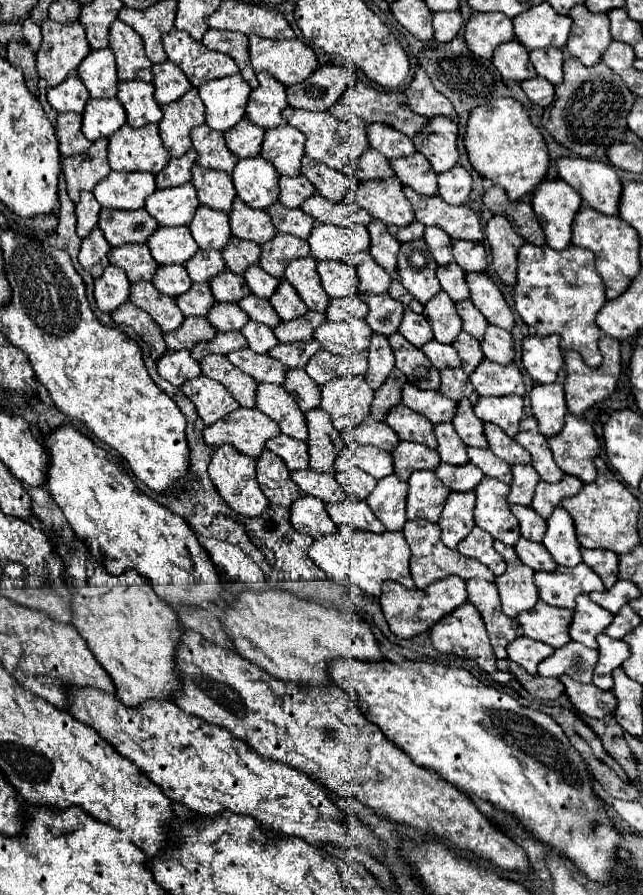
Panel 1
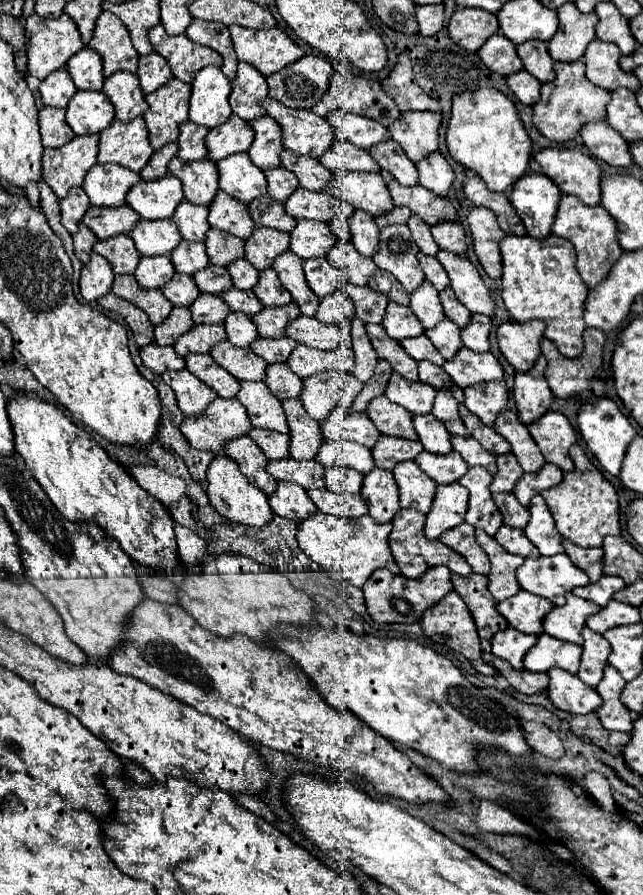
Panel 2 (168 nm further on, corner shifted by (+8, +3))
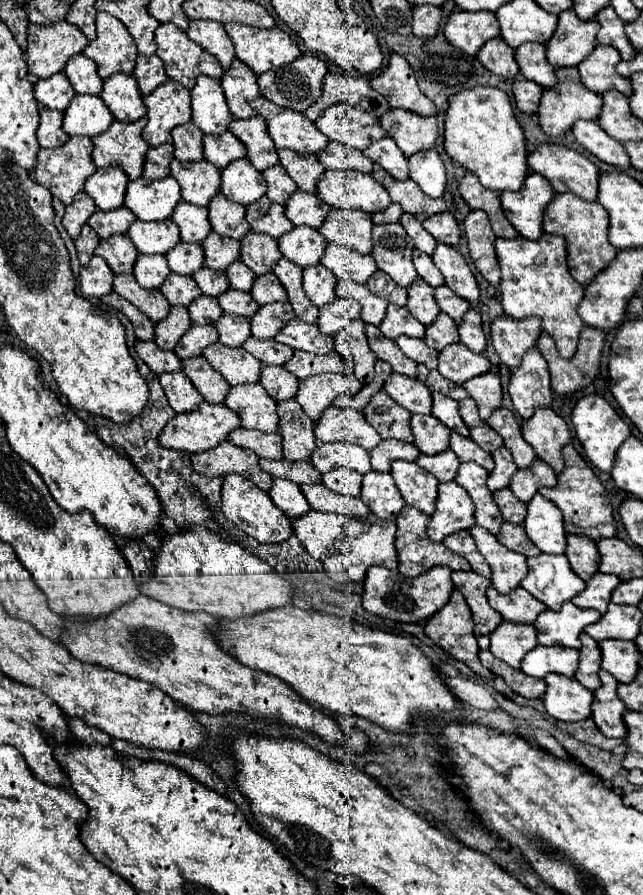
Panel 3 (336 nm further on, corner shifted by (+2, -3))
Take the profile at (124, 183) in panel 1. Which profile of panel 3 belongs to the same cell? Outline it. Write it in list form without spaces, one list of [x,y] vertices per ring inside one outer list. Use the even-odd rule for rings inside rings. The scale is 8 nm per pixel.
[[[98,168],[94,176],[86,180],[84,192],[96,202],[100,210],[114,210],[124,204],[124,192],[128,188],[128,176],[118,168]]]

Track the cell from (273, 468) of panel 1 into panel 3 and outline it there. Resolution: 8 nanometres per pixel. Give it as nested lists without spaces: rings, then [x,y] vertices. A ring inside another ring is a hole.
[[[228,440],[220,442],[212,450],[192,454],[190,464],[198,474],[204,476],[226,476],[230,472],[236,472],[250,478],[264,492],[272,488],[272,476],[260,468],[258,456],[252,450],[230,444]]]

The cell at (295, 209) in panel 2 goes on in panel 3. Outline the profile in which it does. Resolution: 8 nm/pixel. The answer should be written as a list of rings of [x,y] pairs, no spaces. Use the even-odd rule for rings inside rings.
[[[296,190],[288,202],[286,202],[286,216],[294,226],[310,226],[320,228],[332,210],[326,202],[322,202],[316,194],[308,194],[302,190]]]

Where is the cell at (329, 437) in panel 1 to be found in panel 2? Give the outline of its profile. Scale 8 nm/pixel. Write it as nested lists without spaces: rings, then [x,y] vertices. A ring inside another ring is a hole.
[[[288,398],[282,402],[284,414],[290,426],[290,458],[294,460],[308,460],[314,458],[322,444],[322,434],[320,434],[320,424],[310,418],[298,398]]]

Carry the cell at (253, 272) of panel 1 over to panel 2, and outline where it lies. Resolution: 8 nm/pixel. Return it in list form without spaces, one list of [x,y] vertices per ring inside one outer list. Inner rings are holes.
[[[240,258],[228,264],[228,272],[232,276],[234,288],[238,290],[252,290],[258,282],[258,270],[246,258]]]

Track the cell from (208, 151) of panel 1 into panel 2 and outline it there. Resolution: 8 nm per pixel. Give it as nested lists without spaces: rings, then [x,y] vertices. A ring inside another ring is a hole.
[[[182,122],[180,126],[180,136],[178,136],[178,156],[186,162],[192,160],[206,160],[206,144],[204,144],[204,136],[206,136],[208,128],[198,126],[194,122]]]

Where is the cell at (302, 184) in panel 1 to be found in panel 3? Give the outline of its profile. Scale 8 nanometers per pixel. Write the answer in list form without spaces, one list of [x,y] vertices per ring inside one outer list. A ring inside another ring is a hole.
[[[280,164],[264,170],[262,174],[264,174],[266,184],[268,184],[266,196],[268,196],[272,202],[286,204],[286,200],[298,190],[298,184],[284,172],[284,168],[282,168]]]

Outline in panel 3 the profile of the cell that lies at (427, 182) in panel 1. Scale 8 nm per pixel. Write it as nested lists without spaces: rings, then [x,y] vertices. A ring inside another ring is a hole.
[[[384,138],[384,140],[380,140],[380,142],[376,142],[376,144],[370,144],[366,150],[364,150],[364,154],[372,160],[372,162],[376,162],[376,164],[380,164],[392,178],[396,178],[396,180],[408,180],[410,178],[410,170],[408,170],[408,158],[400,152],[400,148],[396,146],[396,142],[392,140],[392,138]]]

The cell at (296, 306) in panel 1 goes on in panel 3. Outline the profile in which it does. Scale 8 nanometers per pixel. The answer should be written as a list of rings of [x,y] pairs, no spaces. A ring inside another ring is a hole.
[[[274,272],[256,276],[250,294],[252,294],[252,298],[254,298],[260,306],[272,304],[272,302],[288,302],[288,294],[284,292],[284,286],[282,286],[280,280],[274,276]]]

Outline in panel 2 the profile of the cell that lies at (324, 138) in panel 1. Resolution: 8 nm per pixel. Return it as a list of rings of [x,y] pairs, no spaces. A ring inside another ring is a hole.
[[[266,98],[262,108],[282,128],[282,144],[290,152],[320,158],[334,142],[334,132],[326,118],[316,116],[312,110],[294,110],[272,98]]]

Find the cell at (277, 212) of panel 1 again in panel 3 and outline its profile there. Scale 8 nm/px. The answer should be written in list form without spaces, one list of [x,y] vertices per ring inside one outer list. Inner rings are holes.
[[[266,196],[246,206],[246,220],[254,232],[264,232],[272,238],[280,238],[294,228],[294,224],[284,216],[284,206],[268,200]]]

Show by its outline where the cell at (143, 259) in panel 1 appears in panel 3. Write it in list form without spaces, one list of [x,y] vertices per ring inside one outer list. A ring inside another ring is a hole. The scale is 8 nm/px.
[[[114,234],[102,240],[96,248],[96,254],[108,262],[114,274],[132,274],[138,258],[138,250],[126,234]]]

